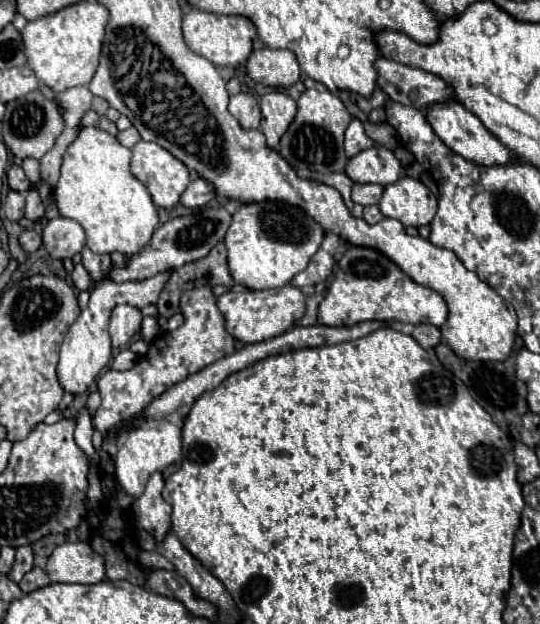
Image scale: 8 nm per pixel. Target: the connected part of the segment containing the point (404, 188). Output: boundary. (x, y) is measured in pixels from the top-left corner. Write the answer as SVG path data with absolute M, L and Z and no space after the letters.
M405 176L385 186L379 208L387 218L395 218L403 226L423 226L433 220L437 198L423 182Z

